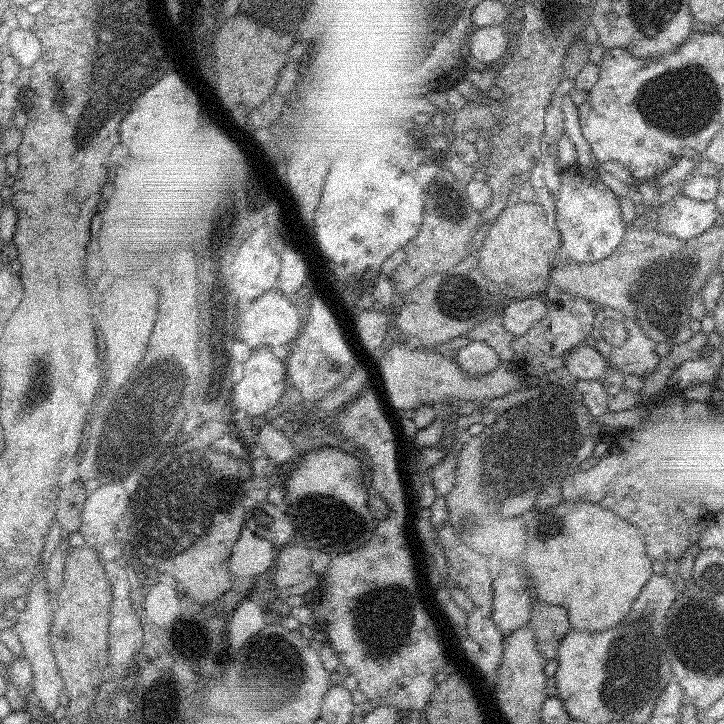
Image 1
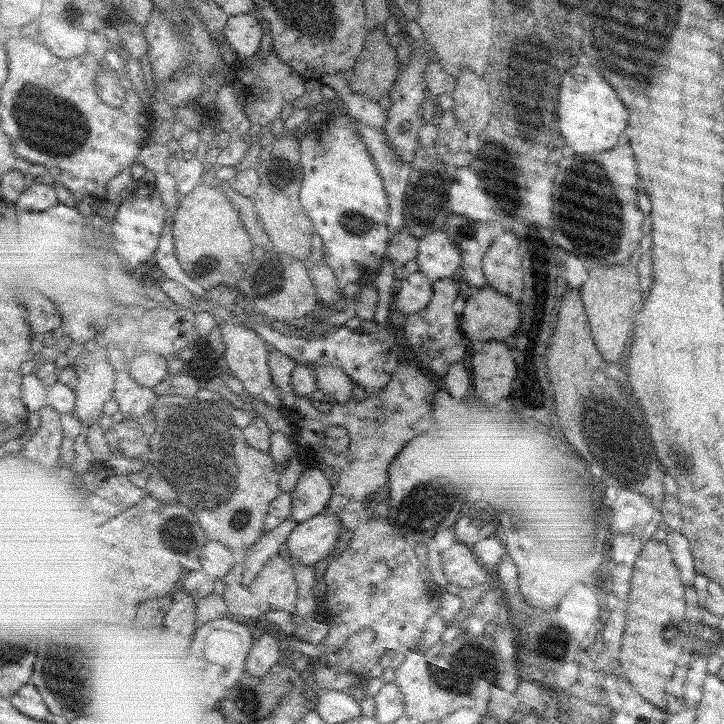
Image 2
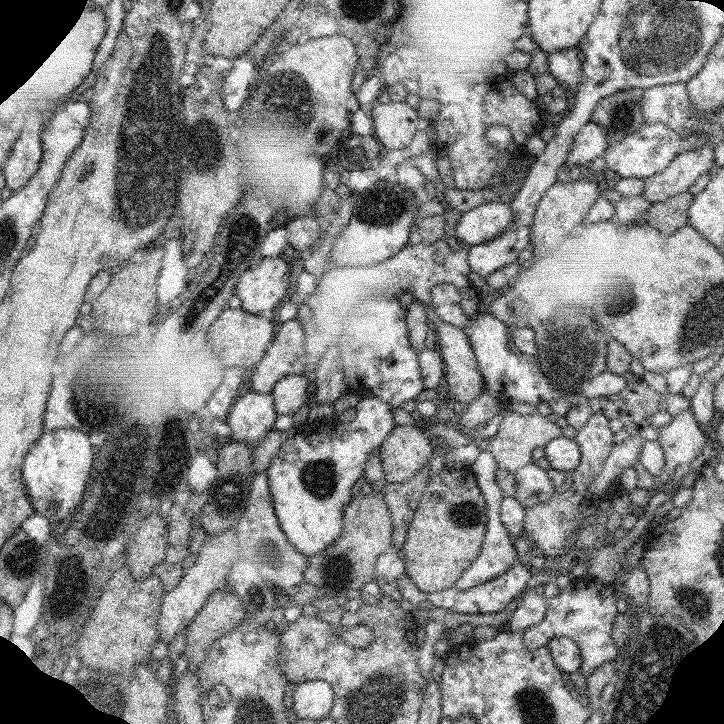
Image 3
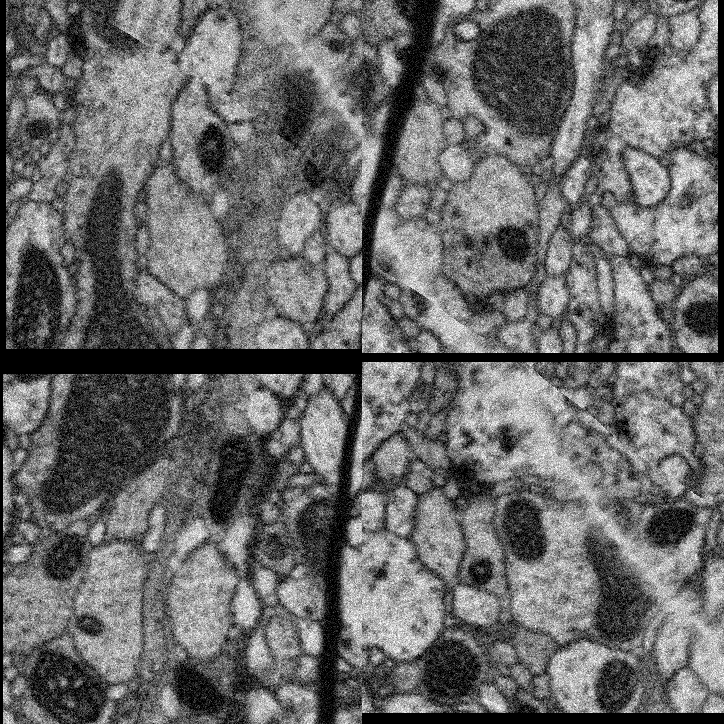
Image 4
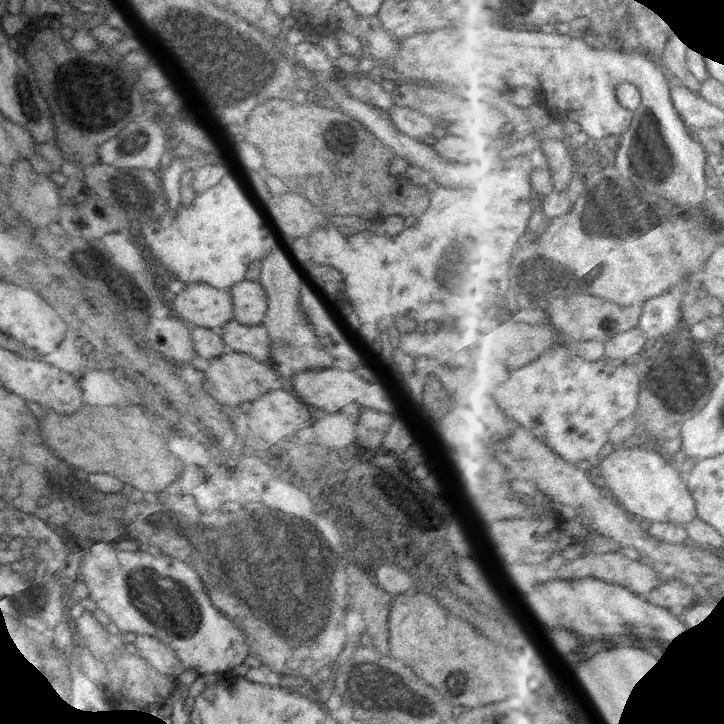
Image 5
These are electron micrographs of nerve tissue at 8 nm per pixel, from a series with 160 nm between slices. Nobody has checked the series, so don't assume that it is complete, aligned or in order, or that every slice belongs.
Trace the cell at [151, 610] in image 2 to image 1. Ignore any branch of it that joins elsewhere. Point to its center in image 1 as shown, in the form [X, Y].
[550, 622]

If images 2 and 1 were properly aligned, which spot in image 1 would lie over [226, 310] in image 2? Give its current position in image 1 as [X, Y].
[494, 323]

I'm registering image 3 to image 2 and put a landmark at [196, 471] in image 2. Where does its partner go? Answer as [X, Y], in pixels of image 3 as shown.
[578, 342]

